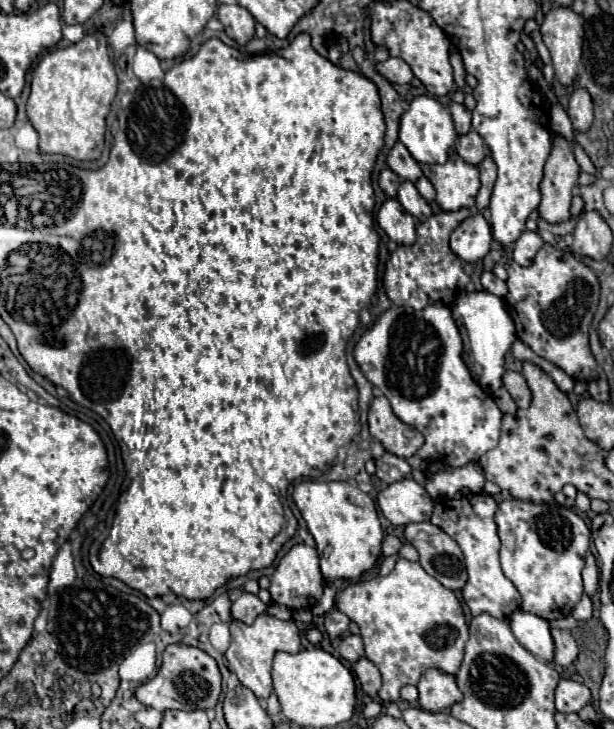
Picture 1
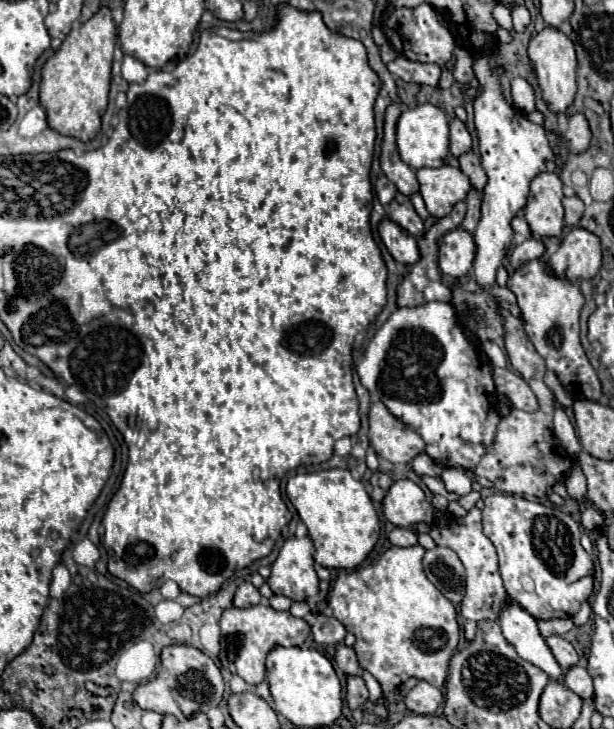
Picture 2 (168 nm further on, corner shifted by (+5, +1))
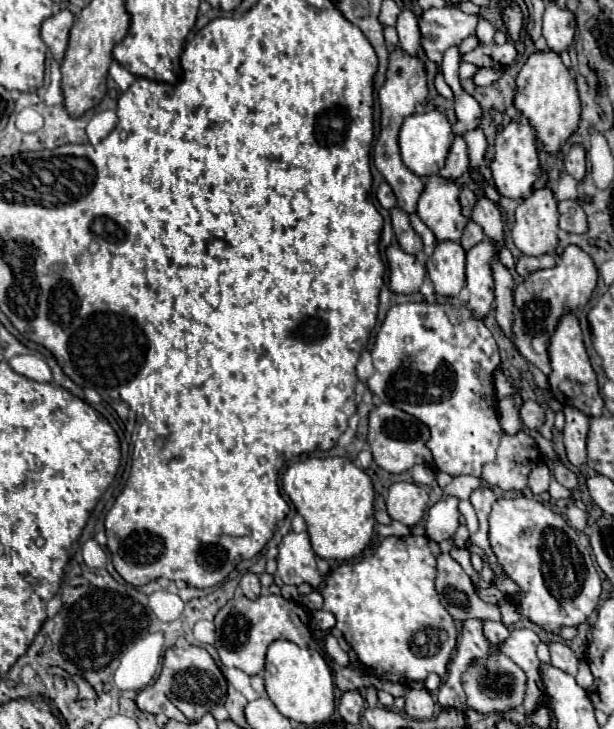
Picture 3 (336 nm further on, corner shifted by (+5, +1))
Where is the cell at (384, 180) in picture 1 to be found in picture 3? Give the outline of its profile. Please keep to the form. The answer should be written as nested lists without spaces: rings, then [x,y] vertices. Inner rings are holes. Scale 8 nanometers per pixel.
[[[382,182],[380,184],[380,188],[378,188],[378,202],[382,204],[382,208],[386,208],[386,210],[392,210],[394,206],[396,206],[396,198],[394,198],[394,194],[392,194],[392,188],[386,184],[386,182]]]

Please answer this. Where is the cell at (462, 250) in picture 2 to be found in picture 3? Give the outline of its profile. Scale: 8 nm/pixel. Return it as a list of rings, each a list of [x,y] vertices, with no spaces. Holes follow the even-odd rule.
[[[458,242],[436,244],[426,272],[440,296],[458,296],[466,282],[466,252]]]

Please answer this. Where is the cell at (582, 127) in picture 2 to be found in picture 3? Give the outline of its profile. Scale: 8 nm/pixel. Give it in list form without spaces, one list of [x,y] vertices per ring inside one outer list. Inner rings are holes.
[[[572,146],[572,150],[566,156],[566,172],[576,178],[578,182],[586,176],[586,150],[582,146]]]

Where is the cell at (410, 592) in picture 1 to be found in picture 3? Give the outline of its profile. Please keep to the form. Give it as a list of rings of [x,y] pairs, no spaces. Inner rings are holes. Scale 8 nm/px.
[[[390,536],[380,542],[372,556],[364,556],[356,562],[342,562],[328,574],[326,584],[318,588],[324,596],[324,610],[330,610],[336,616],[336,628],[344,634],[358,660],[372,676],[410,684],[424,682],[430,672],[436,672],[438,676],[446,674],[452,650],[456,648],[456,624],[442,608],[434,588],[438,554],[438,544],[428,536]]]

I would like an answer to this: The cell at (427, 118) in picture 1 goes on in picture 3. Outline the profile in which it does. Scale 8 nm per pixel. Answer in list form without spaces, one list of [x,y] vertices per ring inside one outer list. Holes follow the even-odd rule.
[[[438,110],[408,116],[400,128],[400,152],[402,162],[420,178],[428,178],[438,174],[444,168],[444,160],[448,156],[452,144],[452,128],[446,116]]]

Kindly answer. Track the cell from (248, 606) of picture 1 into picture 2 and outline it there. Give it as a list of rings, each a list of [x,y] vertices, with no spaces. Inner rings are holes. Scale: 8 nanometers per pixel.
[[[242,582],[234,594],[234,608],[252,608],[260,604],[260,600],[262,600],[260,592],[250,582]]]

